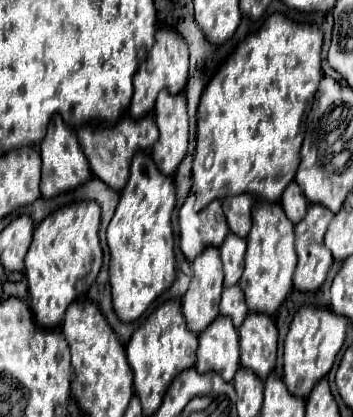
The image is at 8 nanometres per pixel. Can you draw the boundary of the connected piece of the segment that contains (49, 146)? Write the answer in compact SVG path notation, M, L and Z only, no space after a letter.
M53 115L47 135L41 141L41 159L43 159L43 167L41 167L41 197L55 197L61 191L69 191L75 189L77 185L85 183L91 177L91 169L89 169L89 161L77 141L75 129L69 127L61 115Z

